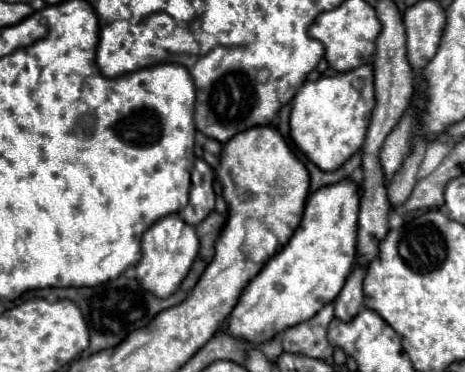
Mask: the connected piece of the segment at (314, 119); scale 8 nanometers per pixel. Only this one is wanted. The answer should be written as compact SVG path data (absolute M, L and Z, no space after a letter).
M361 65L347 73L307 81L293 99L289 121L291 139L297 149L321 171L335 171L363 147L373 105L375 95L371 65Z

